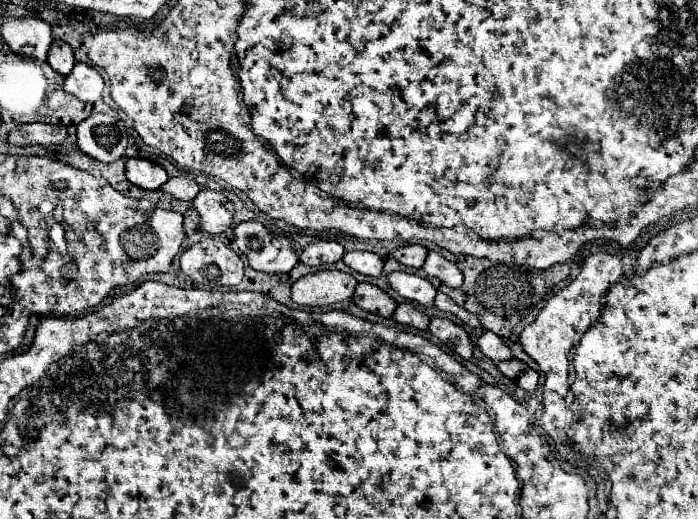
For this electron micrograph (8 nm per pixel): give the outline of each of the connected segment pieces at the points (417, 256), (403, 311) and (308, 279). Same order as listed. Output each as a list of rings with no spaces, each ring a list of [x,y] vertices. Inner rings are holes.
[[[410,244],[410,246],[402,246],[398,250],[394,250],[394,258],[410,268],[422,268],[422,264],[426,262],[428,250],[420,244]]]
[[[410,302],[398,304],[398,308],[396,308],[392,318],[396,322],[400,322],[400,324],[408,324],[408,326],[414,326],[418,330],[428,330],[428,324],[430,324],[430,318],[424,312],[416,310]]]
[[[320,270],[302,276],[292,286],[292,300],[300,306],[328,306],[352,298],[356,278],[338,270]]]

